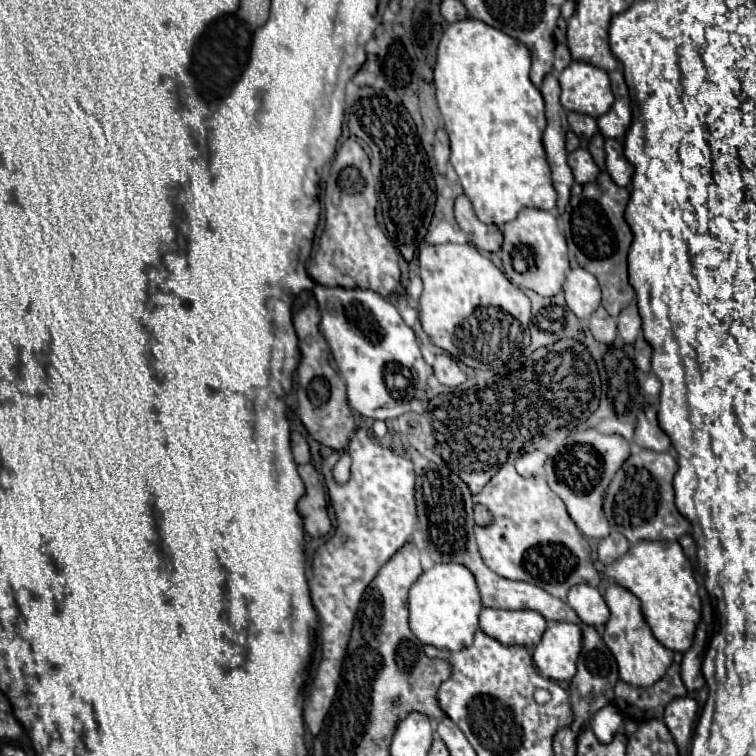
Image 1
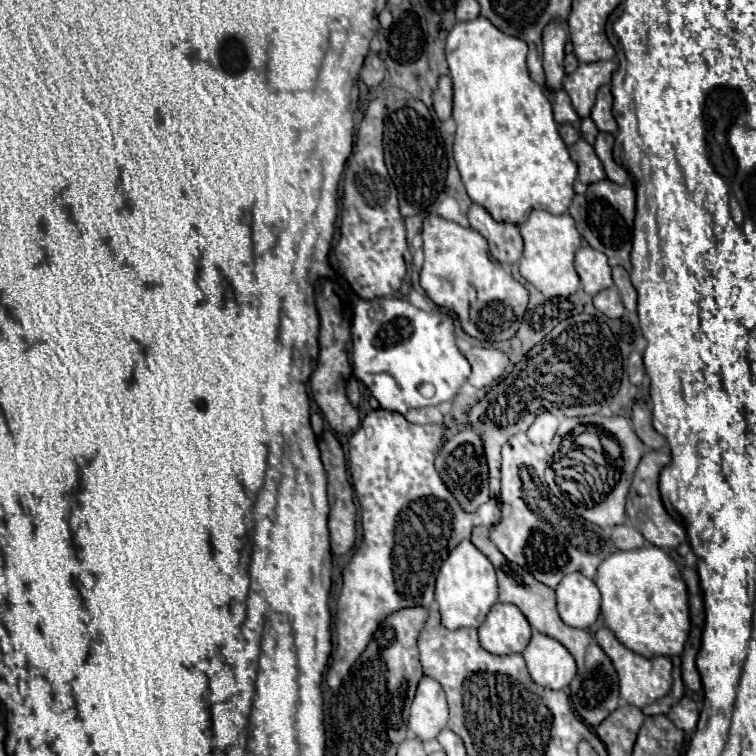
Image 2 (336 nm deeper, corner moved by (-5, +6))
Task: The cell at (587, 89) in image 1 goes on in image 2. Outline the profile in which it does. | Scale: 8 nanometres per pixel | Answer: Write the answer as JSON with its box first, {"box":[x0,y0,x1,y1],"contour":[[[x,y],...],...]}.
{"box":[562,60,616,118],"contour":[[[612,60],[606,62],[592,62],[592,64],[580,64],[572,74],[564,76],[562,88],[568,92],[572,100],[572,108],[580,118],[590,116],[590,108],[594,106],[594,96],[598,88],[610,82],[612,74],[616,70],[616,64]]]}

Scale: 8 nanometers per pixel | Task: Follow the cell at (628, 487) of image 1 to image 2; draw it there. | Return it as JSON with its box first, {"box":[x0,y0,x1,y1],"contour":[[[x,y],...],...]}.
{"box":[626,450,686,548],"contour":[[[660,450],[646,452],[636,468],[636,474],[634,474],[634,480],[630,486],[630,494],[628,494],[628,504],[626,504],[626,514],[628,514],[630,522],[636,526],[636,530],[646,540],[650,540],[658,548],[676,548],[678,544],[686,542],[686,530],[664,510],[660,494],[658,494],[658,474],[668,462],[670,462],[670,456]]]}

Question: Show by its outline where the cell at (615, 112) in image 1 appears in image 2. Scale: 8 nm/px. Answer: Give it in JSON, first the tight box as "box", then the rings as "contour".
{"box":[590,86,618,134],"contour":[[[602,86],[598,90],[596,96],[596,104],[592,108],[590,118],[594,120],[594,124],[598,126],[600,132],[608,132],[608,134],[618,134],[618,126],[616,120],[612,116],[612,94],[610,94],[610,86]]]}

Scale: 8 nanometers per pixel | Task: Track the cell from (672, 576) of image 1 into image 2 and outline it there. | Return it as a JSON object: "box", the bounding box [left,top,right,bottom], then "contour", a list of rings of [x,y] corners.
{"box":[596,546,690,658],"contour":[[[656,546],[628,550],[628,552],[616,550],[598,566],[596,586],[602,592],[600,614],[620,644],[624,644],[628,650],[632,650],[644,658],[652,658],[652,656],[672,658],[682,652],[684,642],[690,632],[688,592],[686,592],[686,584],[680,576],[676,562],[664,550],[660,550]]]}

